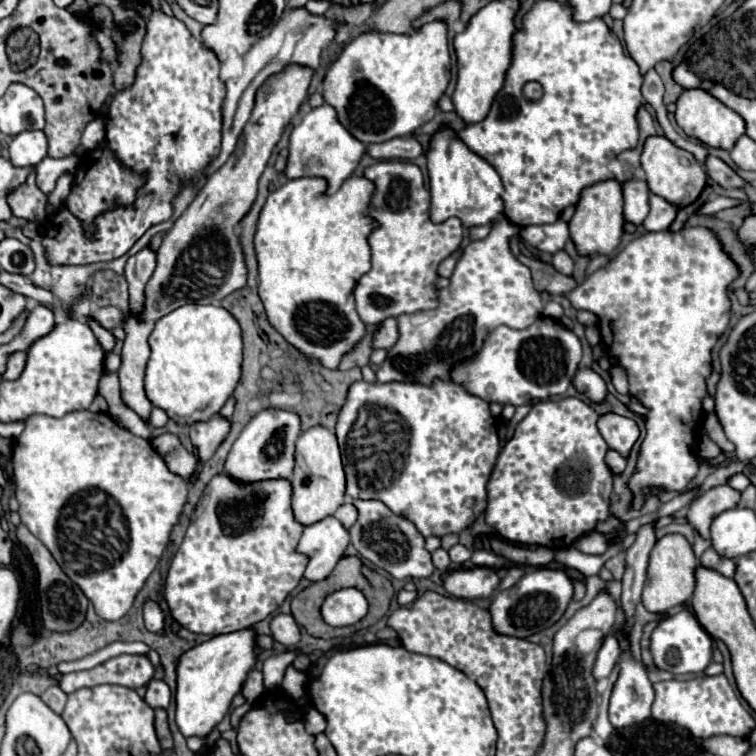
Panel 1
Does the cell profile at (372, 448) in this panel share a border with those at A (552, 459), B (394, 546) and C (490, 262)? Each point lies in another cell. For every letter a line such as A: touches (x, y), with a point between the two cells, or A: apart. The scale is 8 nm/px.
A: touches (488, 480)
B: touches (393, 513)
C: touches (414, 381)

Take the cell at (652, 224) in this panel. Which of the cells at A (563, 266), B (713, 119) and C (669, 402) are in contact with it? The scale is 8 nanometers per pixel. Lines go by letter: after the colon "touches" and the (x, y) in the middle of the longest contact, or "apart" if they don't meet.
A: apart
B: apart
C: touches (655, 231)

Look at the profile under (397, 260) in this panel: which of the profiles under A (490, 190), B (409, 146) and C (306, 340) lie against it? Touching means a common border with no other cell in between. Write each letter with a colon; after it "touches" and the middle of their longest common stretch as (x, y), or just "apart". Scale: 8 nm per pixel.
A: touches (443, 221)
B: touches (396, 158)
C: touches (369, 248)

